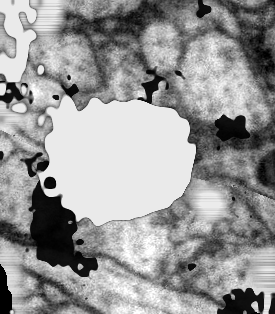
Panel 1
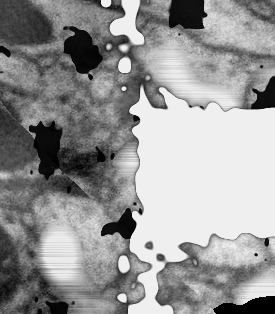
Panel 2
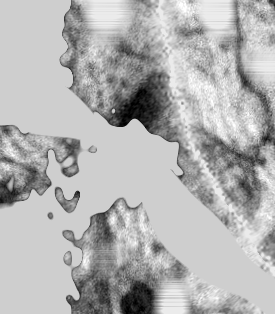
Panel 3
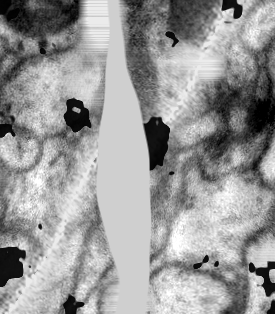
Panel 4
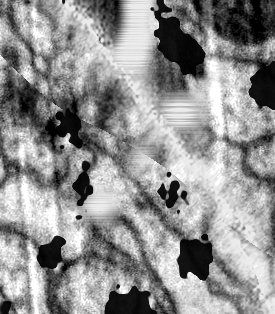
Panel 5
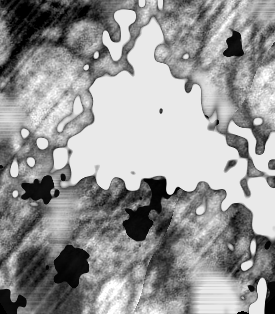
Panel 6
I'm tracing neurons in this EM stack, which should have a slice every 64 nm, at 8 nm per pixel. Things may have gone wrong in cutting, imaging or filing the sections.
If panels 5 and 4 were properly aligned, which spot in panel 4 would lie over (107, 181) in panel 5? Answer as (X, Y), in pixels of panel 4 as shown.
(168, 187)

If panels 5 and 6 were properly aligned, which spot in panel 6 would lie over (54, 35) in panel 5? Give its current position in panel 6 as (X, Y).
(108, 269)

